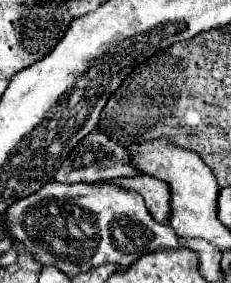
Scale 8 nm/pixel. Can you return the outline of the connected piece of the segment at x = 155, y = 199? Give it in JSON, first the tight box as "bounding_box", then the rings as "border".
{"bounding_box":[112,174,172,224],"border":[[[138,174],[134,178],[114,180],[112,184],[140,192],[152,218],[156,222],[162,222],[162,224],[168,222],[168,218],[172,214],[172,192],[164,180],[158,180],[158,178],[148,176],[148,174]]]}

